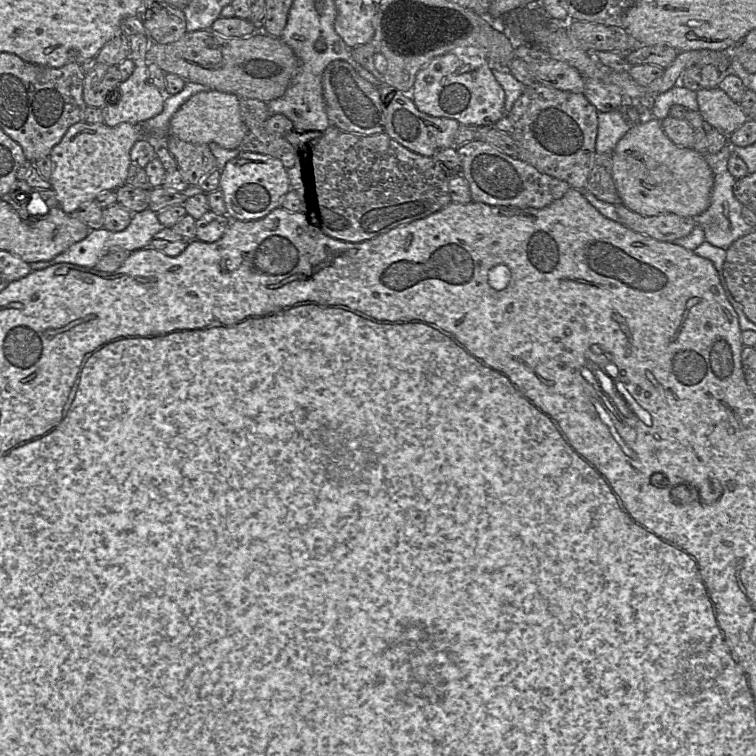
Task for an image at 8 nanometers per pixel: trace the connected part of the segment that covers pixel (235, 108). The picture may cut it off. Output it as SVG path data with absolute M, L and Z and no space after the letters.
M217 90L191 96L173 115L169 125L170 137L193 144L216 143L224 149L236 149L246 134L247 127L240 113L239 98Z

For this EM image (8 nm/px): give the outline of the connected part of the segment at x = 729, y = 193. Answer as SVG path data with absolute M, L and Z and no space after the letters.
M727 144L719 152L704 156L713 172L714 184L708 208L695 218L697 226L705 233L705 241L724 250L727 250L735 240L755 230L755 227L745 222L742 216L744 205L734 195L733 187L737 179L728 170L728 160L732 152L732 145Z

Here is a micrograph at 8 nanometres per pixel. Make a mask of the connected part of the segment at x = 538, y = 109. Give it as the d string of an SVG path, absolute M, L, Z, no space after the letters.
M541 83L526 87L507 113L514 127L511 136L519 150L516 159L531 164L541 173L567 182L571 188L584 191L596 155L598 113L584 93L563 91Z

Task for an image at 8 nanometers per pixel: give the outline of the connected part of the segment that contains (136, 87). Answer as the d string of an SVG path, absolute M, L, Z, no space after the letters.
M135 34L129 37L128 58L134 62L135 69L131 76L121 82L107 97L105 105L101 107L105 125L109 127L122 123L141 125L163 111L166 95L149 81L146 53L150 42L147 34Z

